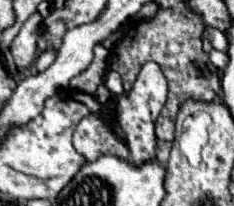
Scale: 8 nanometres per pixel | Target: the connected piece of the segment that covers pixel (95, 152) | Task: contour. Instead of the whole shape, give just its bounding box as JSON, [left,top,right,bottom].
[73,98,129,162]

